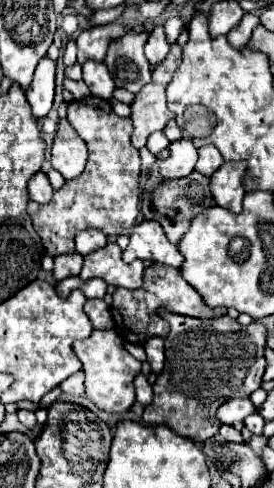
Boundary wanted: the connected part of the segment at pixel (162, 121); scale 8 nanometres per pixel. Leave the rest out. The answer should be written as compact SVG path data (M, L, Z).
M172 45L168 57L154 67L150 83L146 83L132 101L132 145L136 149L142 149L146 145L146 139L150 133L164 129L164 125L174 117L170 109L166 107L166 85L170 83L176 67L180 65L180 47Z

